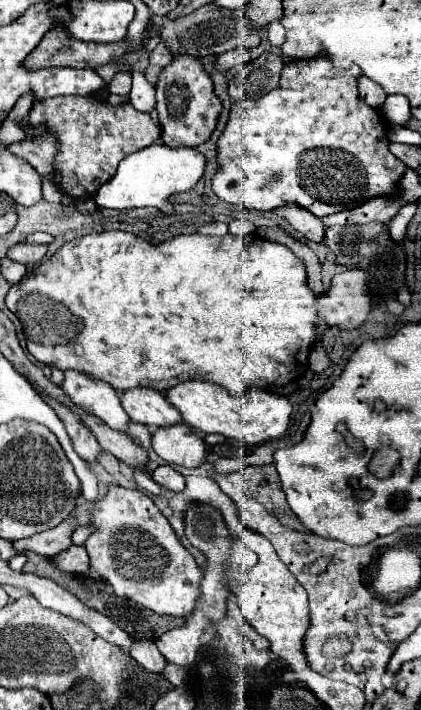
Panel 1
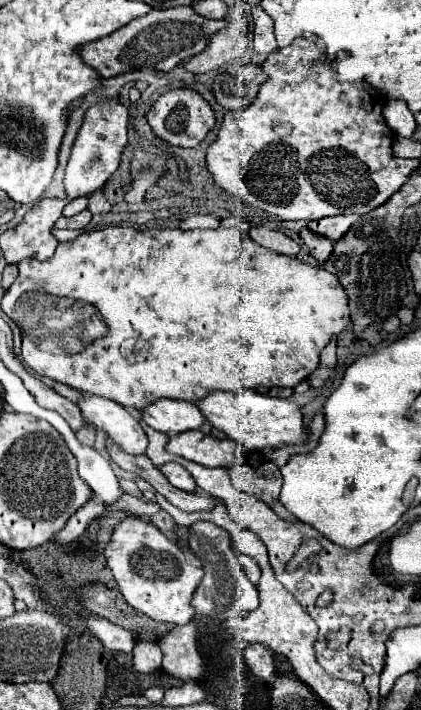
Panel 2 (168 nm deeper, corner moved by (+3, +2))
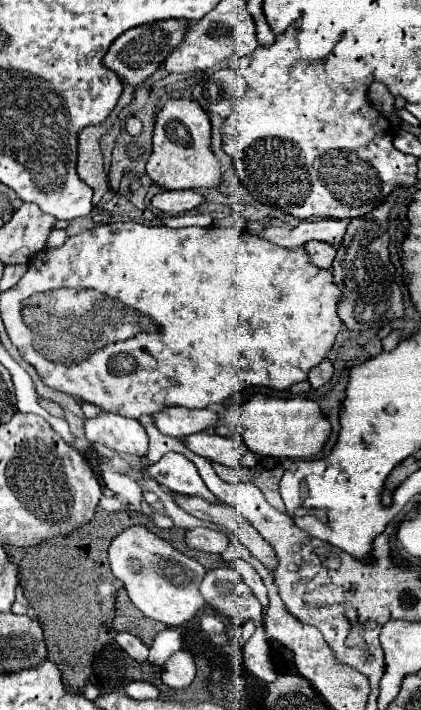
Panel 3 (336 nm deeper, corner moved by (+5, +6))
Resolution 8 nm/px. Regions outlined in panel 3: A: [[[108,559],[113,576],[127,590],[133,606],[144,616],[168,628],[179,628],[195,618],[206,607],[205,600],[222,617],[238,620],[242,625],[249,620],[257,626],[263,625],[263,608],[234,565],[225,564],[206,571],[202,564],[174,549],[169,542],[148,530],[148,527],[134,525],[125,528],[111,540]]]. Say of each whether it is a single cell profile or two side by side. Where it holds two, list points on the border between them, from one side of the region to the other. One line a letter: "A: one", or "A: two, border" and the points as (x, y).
A: two, border (207, 571), (198, 586), (199, 594), (204, 600)

